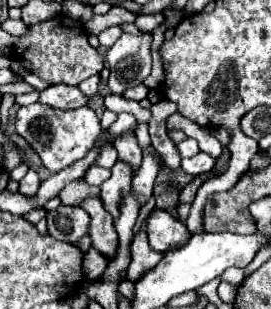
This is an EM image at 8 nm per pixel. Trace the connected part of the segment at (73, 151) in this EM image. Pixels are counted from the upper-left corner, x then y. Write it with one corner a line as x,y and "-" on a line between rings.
32,103
32,105
20,107
16,115
16,133
22,135
32,145
32,149
40,155
44,167
50,169
52,173
58,173
64,167
72,165
74,161
82,159
92,149
100,131
102,131
100,121
90,107
60,111
50,105

